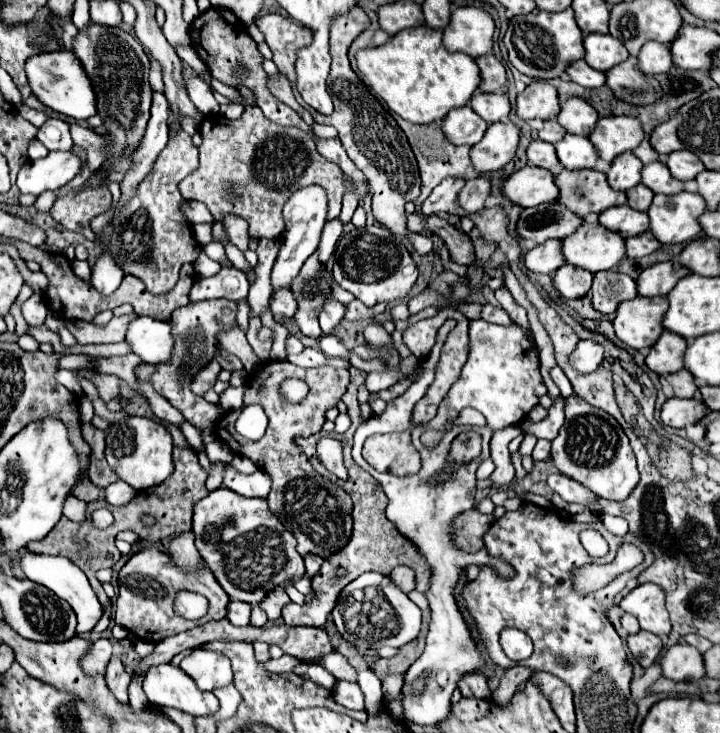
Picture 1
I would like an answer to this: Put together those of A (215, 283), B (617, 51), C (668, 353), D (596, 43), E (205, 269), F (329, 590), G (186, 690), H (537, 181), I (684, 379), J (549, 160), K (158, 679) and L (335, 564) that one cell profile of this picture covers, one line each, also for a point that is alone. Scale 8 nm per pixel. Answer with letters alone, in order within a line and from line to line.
A
B D
C
E
F L
G K
H
I
J

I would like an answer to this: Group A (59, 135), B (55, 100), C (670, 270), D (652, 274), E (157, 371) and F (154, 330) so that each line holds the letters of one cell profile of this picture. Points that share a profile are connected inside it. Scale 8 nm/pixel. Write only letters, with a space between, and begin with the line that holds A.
A
B
C D
E
F

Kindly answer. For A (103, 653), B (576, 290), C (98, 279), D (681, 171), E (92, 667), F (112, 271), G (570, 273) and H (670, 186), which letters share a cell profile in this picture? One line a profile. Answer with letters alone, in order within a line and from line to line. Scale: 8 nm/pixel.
A E
B G
C F
D
H

